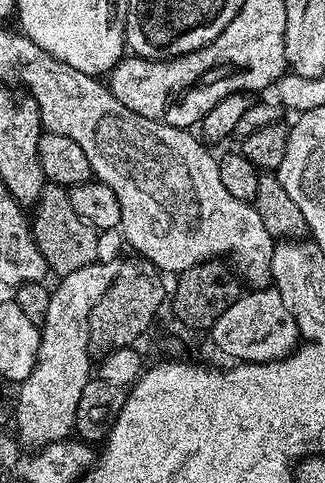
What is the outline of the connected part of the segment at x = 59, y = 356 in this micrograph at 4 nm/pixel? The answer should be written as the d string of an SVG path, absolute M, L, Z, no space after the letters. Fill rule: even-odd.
M97 262L82 266L82 270L74 270L55 281L57 284L51 289L46 322L40 327L38 362L30 378L19 385L17 392L20 393L16 396L16 428L25 445L43 446L56 440L67 440L73 435L78 398L82 398L82 389L94 372L93 357L88 355L90 310L94 310L110 282L114 282L116 269L115 263Z

